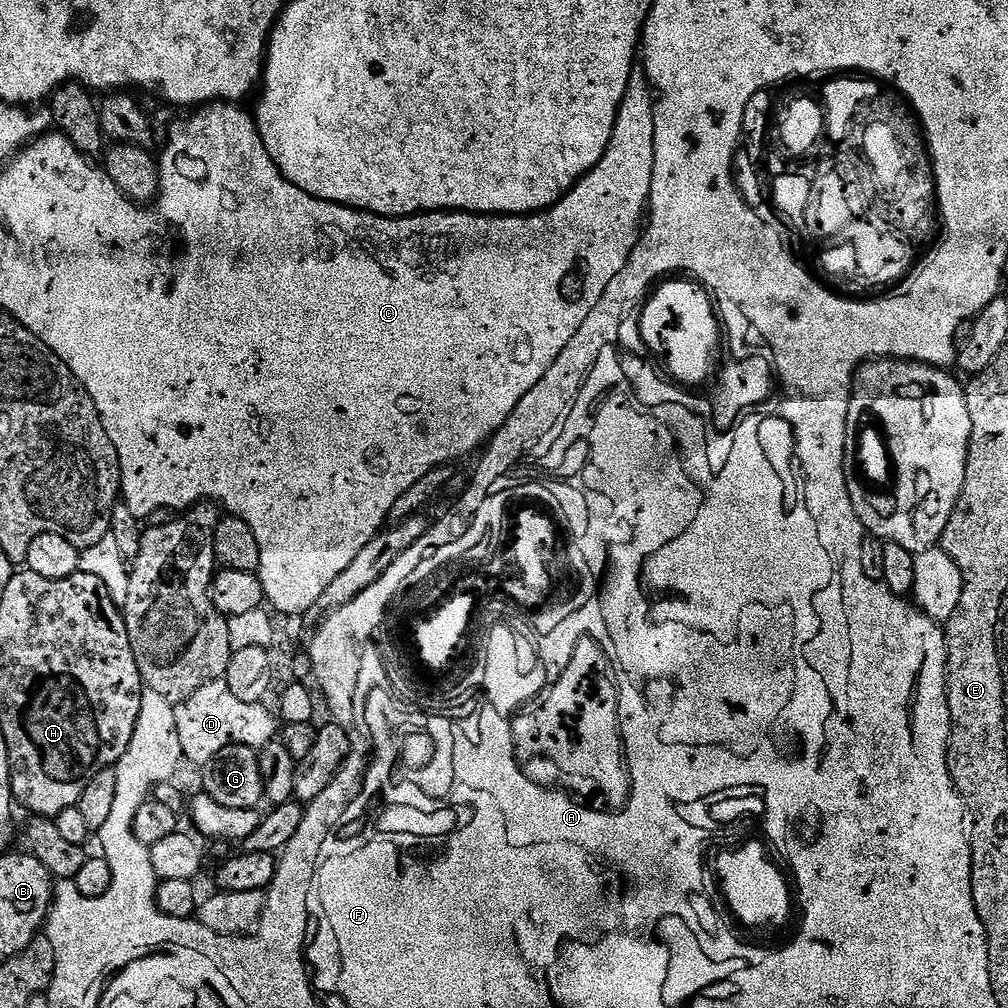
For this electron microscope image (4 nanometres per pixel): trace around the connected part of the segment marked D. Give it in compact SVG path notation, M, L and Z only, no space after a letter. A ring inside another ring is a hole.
M226 678L215 679L202 686L190 698L174 706L175 729L178 730L179 745L185 759L203 766L228 745L246 745L257 750L264 748L280 730L275 713L265 706L262 702L243 703L236 698Z

